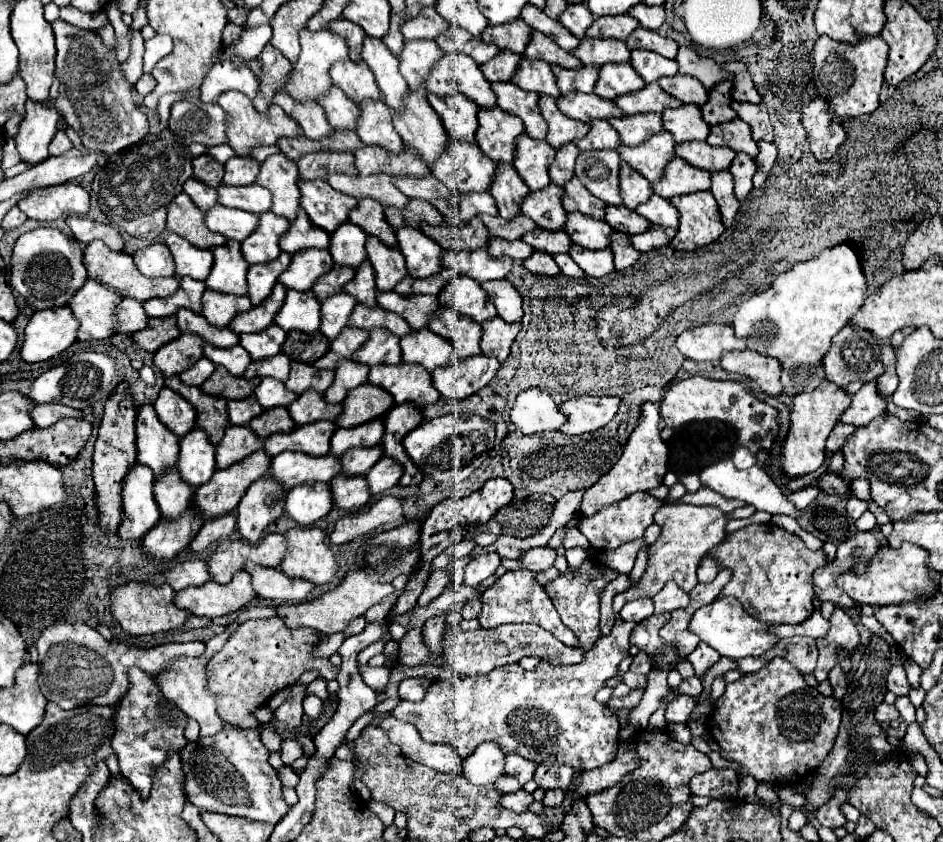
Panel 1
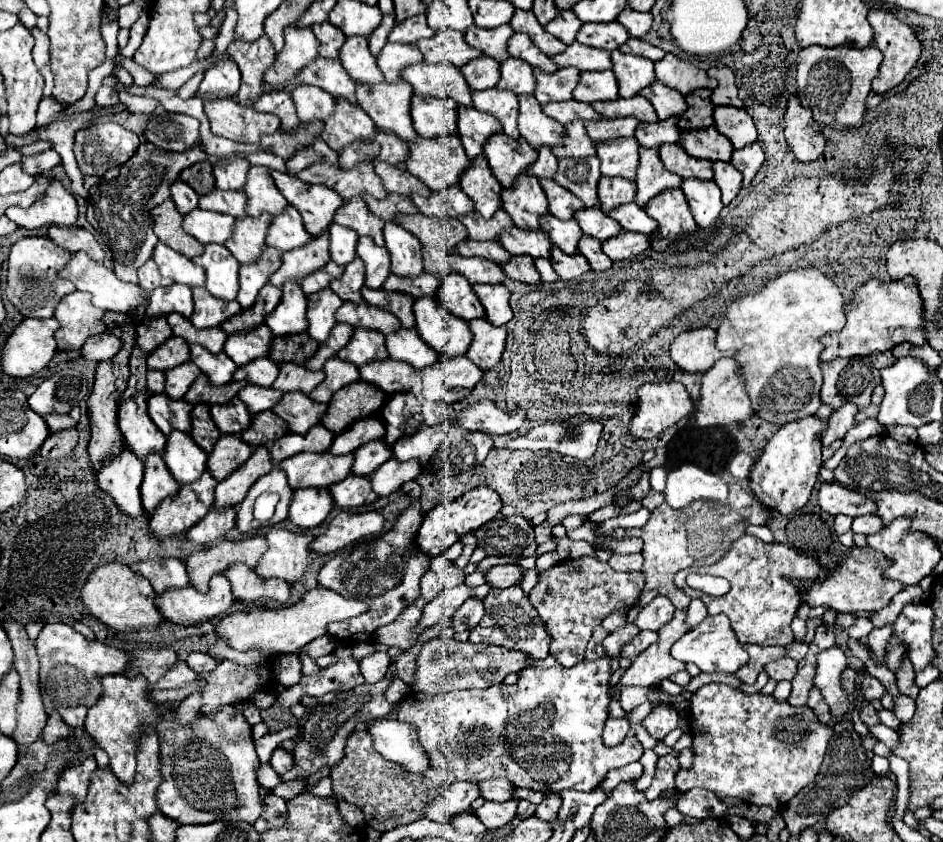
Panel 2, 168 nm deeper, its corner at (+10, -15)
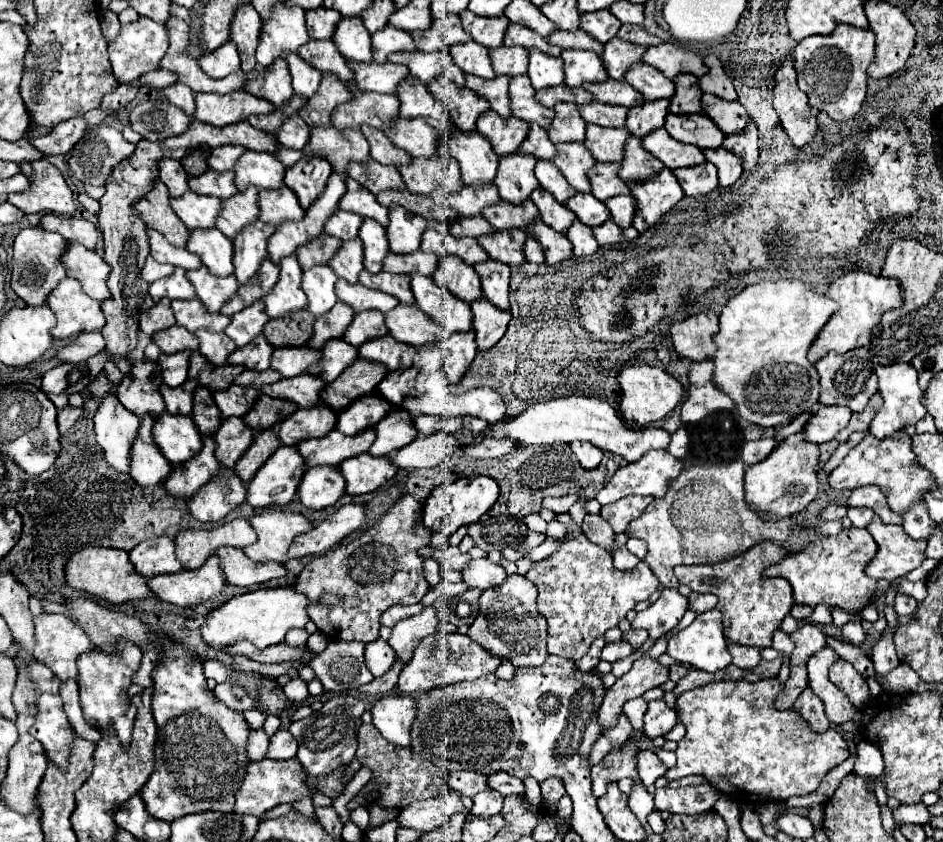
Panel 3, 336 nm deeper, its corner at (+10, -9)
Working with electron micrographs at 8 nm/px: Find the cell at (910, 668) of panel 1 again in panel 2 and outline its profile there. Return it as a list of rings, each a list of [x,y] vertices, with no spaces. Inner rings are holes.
[[[892,635],[890,641],[888,641],[888,645],[886,645],[886,651],[884,651],[884,665],[892,673],[896,673],[896,669],[900,667],[902,655],[904,655],[904,643],[896,635]]]

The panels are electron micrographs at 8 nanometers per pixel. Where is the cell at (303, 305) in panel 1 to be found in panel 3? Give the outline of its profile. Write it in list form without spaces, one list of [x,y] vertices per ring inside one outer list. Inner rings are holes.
[[[286,257],[280,265],[280,279],[276,287],[264,297],[266,313],[270,319],[284,319],[294,311],[302,311],[306,307],[306,295],[300,287],[302,269],[296,257]]]

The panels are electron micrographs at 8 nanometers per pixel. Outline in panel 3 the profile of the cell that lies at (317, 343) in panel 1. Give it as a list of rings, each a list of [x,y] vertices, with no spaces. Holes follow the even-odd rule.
[[[306,309],[302,313],[294,313],[294,317],[284,319],[270,319],[264,329],[266,341],[276,347],[304,347],[312,337],[314,329],[314,315]]]

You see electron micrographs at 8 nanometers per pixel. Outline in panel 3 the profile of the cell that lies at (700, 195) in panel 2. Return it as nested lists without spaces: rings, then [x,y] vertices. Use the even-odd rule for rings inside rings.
[[[708,161],[698,167],[694,165],[694,167],[684,167],[684,169],[674,169],[674,175],[678,177],[678,183],[682,185],[688,197],[700,197],[718,187],[716,169]]]

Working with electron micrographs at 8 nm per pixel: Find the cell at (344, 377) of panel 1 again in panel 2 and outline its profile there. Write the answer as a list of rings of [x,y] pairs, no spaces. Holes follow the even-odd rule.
[[[338,357],[328,359],[324,363],[324,373],[326,373],[326,379],[310,393],[310,397],[318,403],[328,403],[338,389],[360,379],[358,367],[354,367],[354,363],[346,363]]]

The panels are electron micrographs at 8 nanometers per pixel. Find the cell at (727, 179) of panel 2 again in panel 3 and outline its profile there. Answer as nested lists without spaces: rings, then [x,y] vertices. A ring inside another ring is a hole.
[[[722,147],[722,149],[706,149],[704,155],[706,155],[706,159],[710,163],[716,165],[720,187],[728,189],[728,187],[732,187],[740,179],[742,163],[738,161],[738,157],[734,157],[734,153],[730,153],[730,151],[726,151]]]

